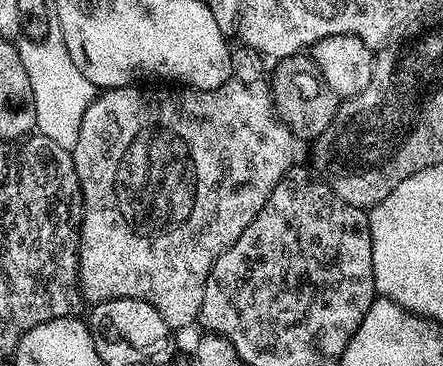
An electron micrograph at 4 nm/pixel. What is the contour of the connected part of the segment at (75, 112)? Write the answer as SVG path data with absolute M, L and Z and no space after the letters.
M56 19L48 22L47 32L42 39L21 39L16 42L16 46L17 53L23 59L23 67L27 67L31 91L35 95L36 132L51 139L51 143L59 143L59 147L72 151L83 123L83 115L95 96L91 79L87 79L87 75L83 75L83 71L71 63L71 55Z

